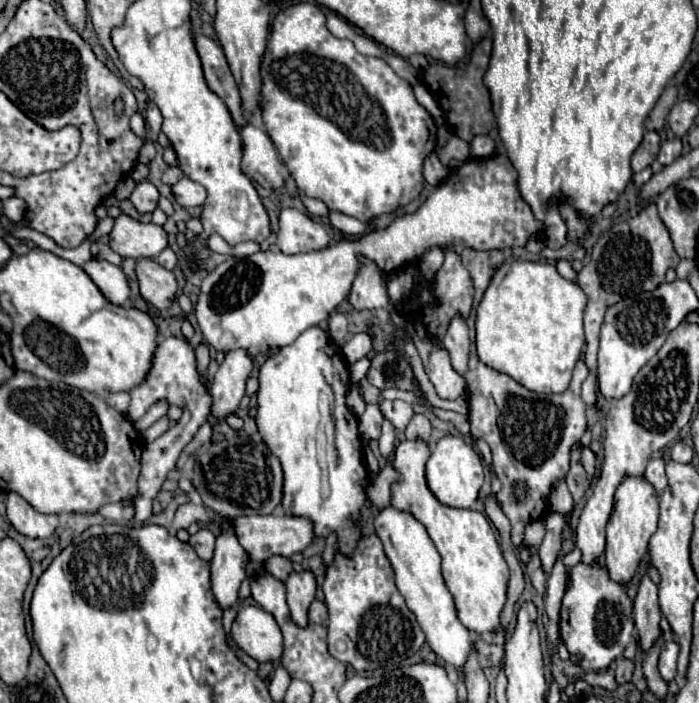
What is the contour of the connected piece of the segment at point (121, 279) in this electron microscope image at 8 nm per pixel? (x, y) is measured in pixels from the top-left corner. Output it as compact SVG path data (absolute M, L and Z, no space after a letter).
M91 258L89 262L83 264L83 270L87 272L87 276L95 282L95 286L101 290L101 294L109 302L117 306L125 306L131 290L129 290L129 282L121 266L115 266L107 260Z

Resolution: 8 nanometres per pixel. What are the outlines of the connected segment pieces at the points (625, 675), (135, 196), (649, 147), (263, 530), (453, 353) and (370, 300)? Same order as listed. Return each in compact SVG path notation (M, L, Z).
M619 658L617 660L617 666L615 666L615 680L617 684L625 684L631 680L631 674L633 674L633 660L627 660L627 658Z
M139 182L133 190L133 194L129 196L129 200L133 202L133 206L137 208L139 214L149 214L157 208L157 200L159 200L159 192L151 182Z
M645 132L641 146L635 150L633 158L631 158L631 168L633 172L641 172L643 168L647 168L659 152L659 134L657 132Z
M239 516L239 518L223 518L225 524L231 524L239 544L245 548L251 560L269 560L271 556L279 554L289 558L295 552L305 550L313 542L313 524L307 518L297 516Z
M453 318L445 338L443 338L443 348L451 356L451 366L457 374L465 376L467 372L467 362L469 362L469 332L467 332L467 322L461 318Z
M359 256L361 268L353 280L351 292L347 296L355 310L377 310L389 306L389 296L385 290L385 280L377 264L365 256Z

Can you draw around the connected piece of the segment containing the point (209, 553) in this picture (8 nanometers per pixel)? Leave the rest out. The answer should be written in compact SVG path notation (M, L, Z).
M201 528L195 536L191 536L191 538L189 538L189 544L195 548L195 552L199 554L199 558L203 558L203 560L213 558L215 536L213 536L207 528Z

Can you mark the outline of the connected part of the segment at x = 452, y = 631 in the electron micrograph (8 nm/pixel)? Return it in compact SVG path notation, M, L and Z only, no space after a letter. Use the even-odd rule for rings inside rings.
M389 506L381 510L379 516L375 518L375 532L383 542L385 554L395 570L397 588L403 594L407 608L415 614L419 626L423 628L429 648L443 662L463 672L463 666L471 652L471 634L469 630L465 630L465 626L461 626L457 618L453 596L449 594L441 578L441 556L437 554L433 542L429 542L425 526L421 526L415 518L409 518L409 514L401 514L399 510L393 510L393 506Z

